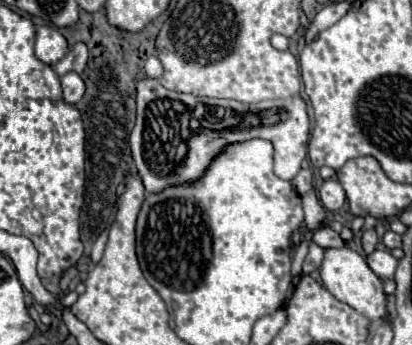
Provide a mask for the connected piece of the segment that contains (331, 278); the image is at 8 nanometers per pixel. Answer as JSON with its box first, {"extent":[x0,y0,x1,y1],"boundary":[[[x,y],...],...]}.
{"extent":[321,246,387,320],"boundary":[[[349,246],[343,248],[327,248],[323,254],[323,262],[321,262],[321,280],[323,286],[341,302],[349,304],[351,308],[355,308],[357,312],[365,314],[371,320],[381,320],[387,310],[385,310],[385,292],[383,292],[383,284],[381,278],[375,276],[375,272],[367,266],[367,262],[363,260],[363,256],[355,250],[351,250]]]}

